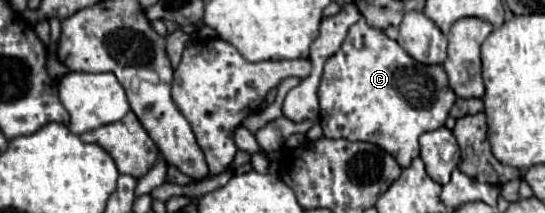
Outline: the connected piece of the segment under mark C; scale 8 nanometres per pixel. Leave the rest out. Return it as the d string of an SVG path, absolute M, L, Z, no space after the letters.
M364 17L354 23L336 55L324 63L324 73L318 87L320 97L320 125L326 137L368 141L386 149L400 167L410 167L412 159L418 157L420 145L418 137L426 131L440 129L446 123L450 107L456 101L454 91L450 91L446 73L440 65L422 65L414 61L396 41L388 39L384 31L370 27Z

